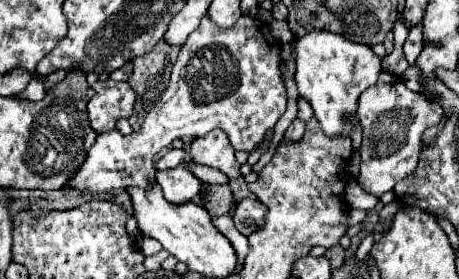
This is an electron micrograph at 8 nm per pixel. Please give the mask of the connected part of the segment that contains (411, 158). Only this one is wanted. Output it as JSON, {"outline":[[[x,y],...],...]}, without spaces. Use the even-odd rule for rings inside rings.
{"outline":[[[382,72],[380,80],[360,94],[358,118],[362,124],[358,184],[368,194],[380,198],[384,192],[392,190],[396,182],[416,170],[422,150],[422,132],[442,118],[442,108],[430,100],[424,100],[422,94],[406,90],[398,76]]]}

